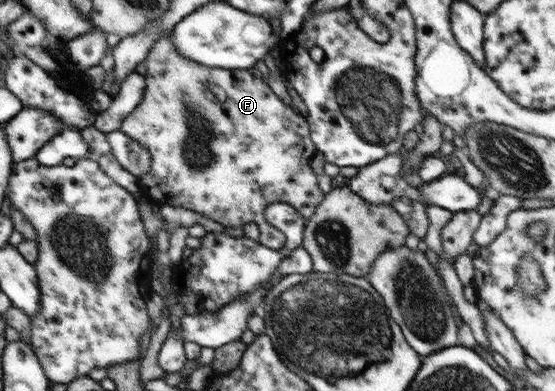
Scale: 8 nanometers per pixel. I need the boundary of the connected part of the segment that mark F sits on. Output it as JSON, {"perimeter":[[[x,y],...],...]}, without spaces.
{"perimeter":[[[163,34],[159,40],[153,42],[145,65],[145,93],[139,102],[139,105],[122,121],[120,130],[141,145],[150,156],[150,169],[138,179],[140,187],[143,189],[143,196],[149,197],[157,206],[170,205],[173,207],[182,207],[206,216],[208,219],[223,224],[223,227],[239,227],[246,223],[253,222],[258,225],[260,230],[261,244],[271,249],[279,250],[286,242],[286,235],[279,231],[275,226],[271,225],[265,218],[264,212],[266,208],[273,203],[283,203],[291,205],[298,213],[305,217],[305,221],[309,220],[316,213],[317,207],[323,202],[324,193],[317,185],[317,175],[312,171],[309,162],[318,153],[316,146],[310,138],[310,129],[308,121],[301,114],[296,113],[290,105],[285,104],[265,83],[260,76],[245,69],[225,69],[201,65],[189,58],[183,56],[177,46],[173,44],[170,34]]]}

